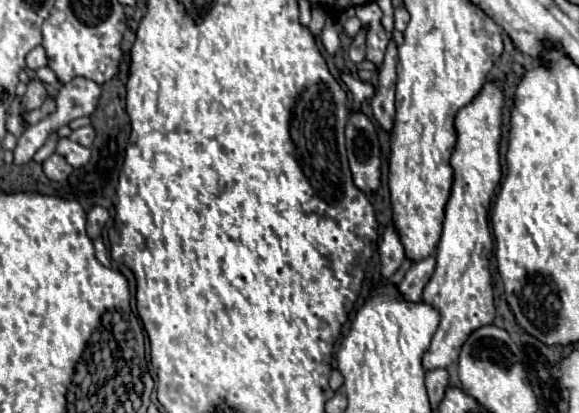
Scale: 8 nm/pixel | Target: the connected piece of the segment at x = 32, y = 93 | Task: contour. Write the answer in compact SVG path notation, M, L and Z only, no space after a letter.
M32 78L32 80L28 82L26 94L22 96L22 106L24 106L26 110L36 110L36 108L42 106L42 102L46 100L46 96L48 96L46 86L44 86L38 78Z

